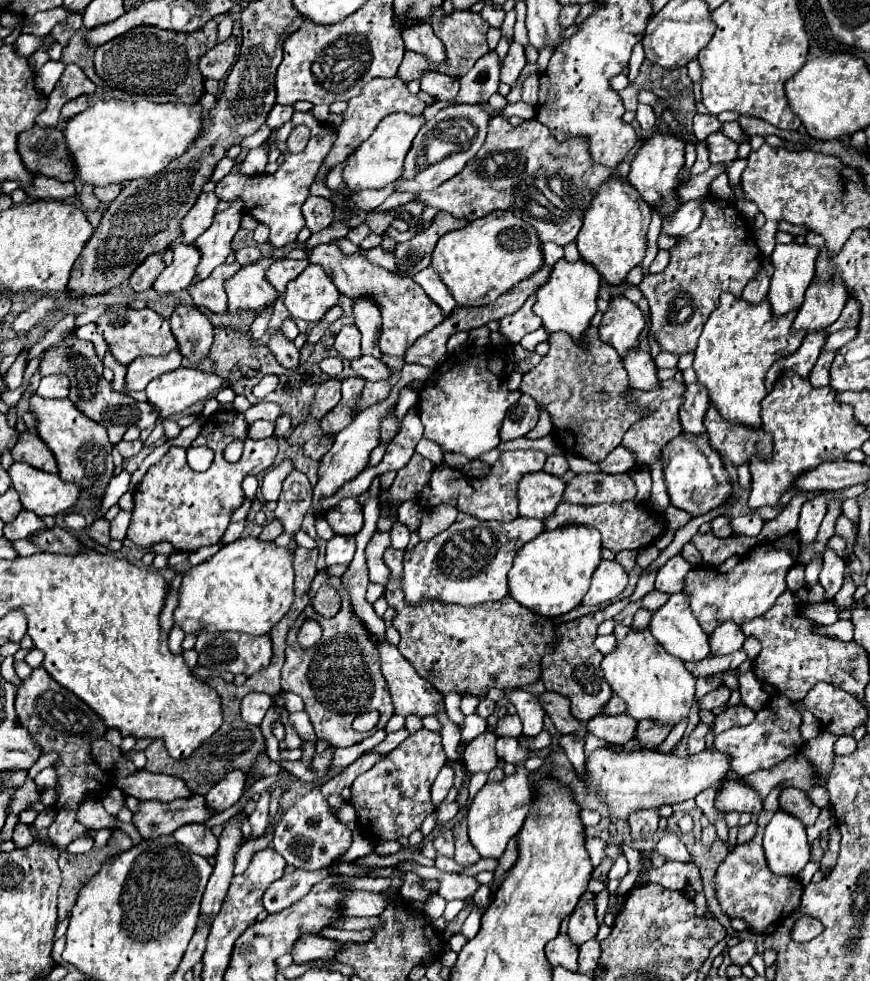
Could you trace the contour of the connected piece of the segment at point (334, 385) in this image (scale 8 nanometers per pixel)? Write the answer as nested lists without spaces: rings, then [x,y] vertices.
[[[328,379],[328,381],[320,383],[316,387],[316,395],[314,395],[314,403],[312,403],[312,409],[310,409],[310,417],[312,419],[320,419],[332,407],[336,407],[338,401],[340,401],[340,383],[338,383],[338,379]]]

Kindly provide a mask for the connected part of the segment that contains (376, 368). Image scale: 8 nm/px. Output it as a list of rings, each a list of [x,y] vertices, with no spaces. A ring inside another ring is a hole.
[[[362,355],[354,361],[350,361],[350,367],[354,369],[354,373],[366,381],[378,381],[378,379],[386,379],[388,377],[388,367],[386,363],[374,359],[374,357],[368,357],[368,355]]]

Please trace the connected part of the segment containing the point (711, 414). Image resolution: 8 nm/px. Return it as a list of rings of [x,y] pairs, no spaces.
[[[714,407],[708,409],[704,425],[710,437],[710,447],[718,451],[720,457],[732,461],[734,467],[750,463],[752,457],[772,459],[772,437],[762,429],[730,425]]]

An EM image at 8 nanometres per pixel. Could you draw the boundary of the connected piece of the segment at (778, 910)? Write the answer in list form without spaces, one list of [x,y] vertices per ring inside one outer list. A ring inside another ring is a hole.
[[[758,827],[756,837],[750,843],[736,845],[728,857],[720,863],[714,875],[714,891],[722,911],[728,917],[738,917],[748,925],[750,933],[764,935],[770,927],[778,927],[786,917],[800,911],[802,883],[796,877],[774,875],[766,867],[762,849],[762,827]]]

